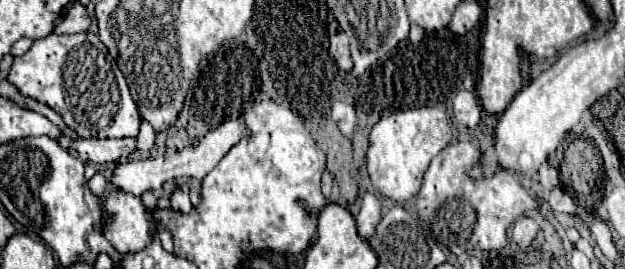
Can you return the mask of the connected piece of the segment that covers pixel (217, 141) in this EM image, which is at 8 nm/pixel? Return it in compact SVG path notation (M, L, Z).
M241 119L225 121L217 129L209 131L205 135L205 139L195 149L187 147L183 151L177 151L173 155L163 155L163 157L157 157L157 159L139 159L139 161L117 163L117 167L113 171L113 185L117 185L119 189L123 189L127 193L141 195L143 191L149 191L149 189L155 191L165 181L173 179L173 177L181 177L181 175L189 175L189 177L203 180L203 177L221 161L221 157L241 139L241 135L243 135L243 121Z

